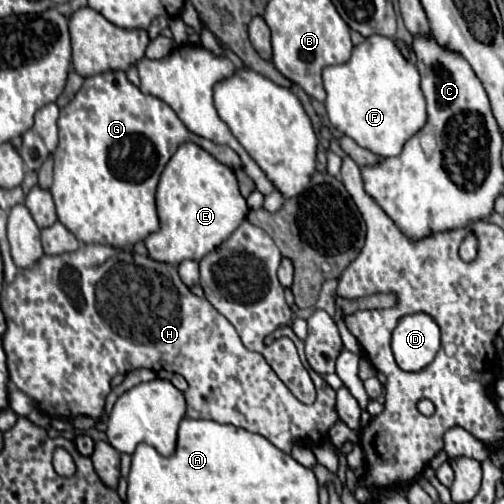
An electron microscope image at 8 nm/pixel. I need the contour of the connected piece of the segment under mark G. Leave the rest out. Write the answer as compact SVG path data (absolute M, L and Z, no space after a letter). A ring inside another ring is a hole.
M105 71L93 77L87 77L83 87L77 91L77 95L73 97L73 101L69 101L63 109L61 109L61 117L57 121L59 125L59 145L55 151L55 173L53 173L53 185L51 185L51 195L55 199L55 207L57 207L57 219L83 243L99 243L99 245L111 245L111 247L123 247L123 245L135 245L139 241L143 241L147 235L155 233L159 229L159 219L157 219L157 211L155 211L155 189L157 189L157 181L159 175L163 171L163 167L167 165L167 161L171 159L171 155L177 151L177 147L185 141L195 141L197 137L179 121L179 117L175 115L175 111L163 103L157 97L151 95L143 95L129 79L123 71Z

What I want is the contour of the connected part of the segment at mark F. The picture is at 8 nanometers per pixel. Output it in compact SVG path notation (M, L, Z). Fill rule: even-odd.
M371 35L363 43L353 47L351 59L341 65L331 65L323 69L325 79L325 107L331 125L341 131L343 135L351 137L357 145L381 155L381 157L395 157L401 153L405 141L409 141L427 121L425 111L425 97L421 93L421 77L415 65L411 65L395 47L389 37Z

